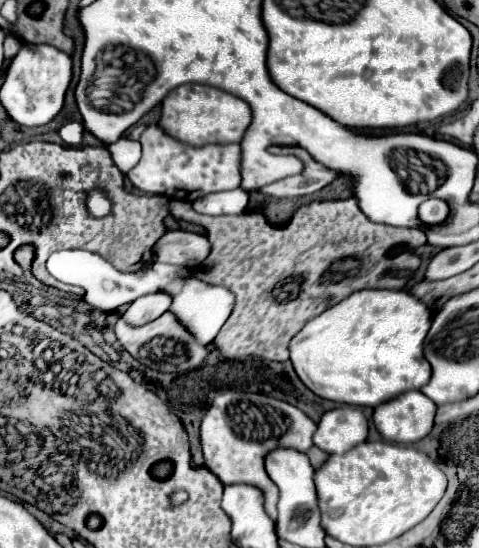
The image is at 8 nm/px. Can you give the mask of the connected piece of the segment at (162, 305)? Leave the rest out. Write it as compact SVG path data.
M161 292L145 294L145 296L137 298L135 302L131 302L123 316L127 318L127 324L143 326L143 324L159 318L163 312L167 312L169 306L171 306L169 294L161 294Z

